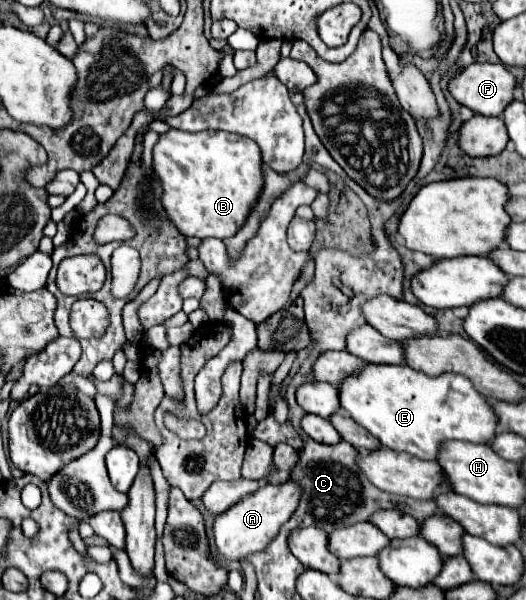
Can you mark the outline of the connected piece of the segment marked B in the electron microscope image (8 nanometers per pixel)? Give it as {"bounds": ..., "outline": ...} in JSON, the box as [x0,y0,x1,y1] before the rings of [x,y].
{"bounds":[154,129,260,237],"outline":[[[170,129],[154,145],[154,175],[160,179],[160,203],[182,235],[232,237],[246,221],[250,205],[260,195],[260,149],[246,137],[228,131],[188,133]]]}

